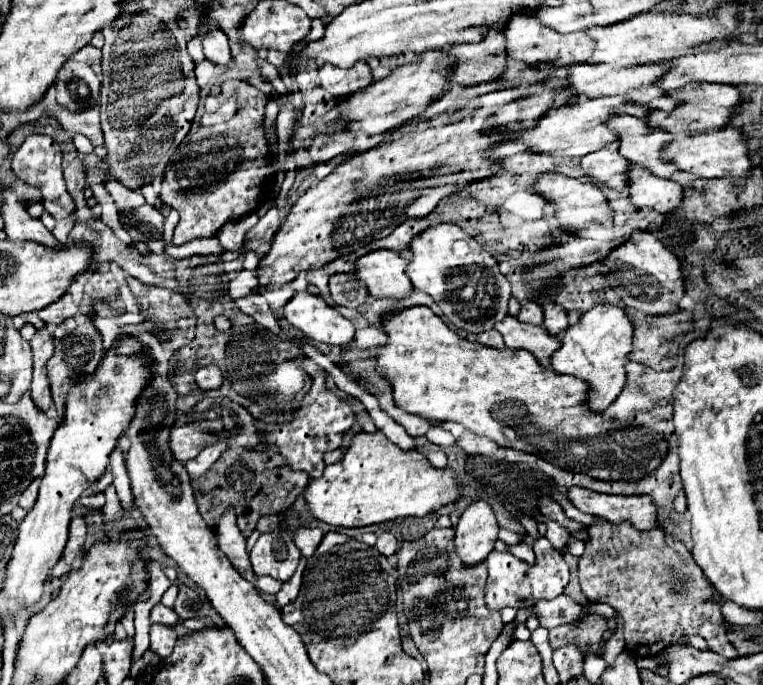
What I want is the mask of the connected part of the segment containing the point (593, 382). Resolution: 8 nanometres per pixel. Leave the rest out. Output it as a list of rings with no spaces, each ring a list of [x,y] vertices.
[[[598,304],[584,312],[580,322],[570,326],[564,334],[562,348],[552,356],[552,368],[560,374],[582,378],[590,384],[590,408],[606,410],[622,392],[626,384],[626,362],[632,352],[634,326],[628,314],[614,304]]]

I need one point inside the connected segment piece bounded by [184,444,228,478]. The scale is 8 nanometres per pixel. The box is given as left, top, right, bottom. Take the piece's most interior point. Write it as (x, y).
(197, 467)

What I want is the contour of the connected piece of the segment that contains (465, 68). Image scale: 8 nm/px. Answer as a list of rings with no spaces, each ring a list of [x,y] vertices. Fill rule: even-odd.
[[[490,30],[478,44],[460,44],[450,50],[458,56],[458,68],[454,68],[454,86],[478,86],[494,82],[506,72],[506,36]]]

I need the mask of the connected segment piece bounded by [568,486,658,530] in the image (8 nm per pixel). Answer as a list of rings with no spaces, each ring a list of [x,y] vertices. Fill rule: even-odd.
[[[570,486],[568,500],[578,510],[606,518],[614,524],[630,520],[638,530],[652,530],[658,526],[656,506],[650,500],[650,496],[610,496],[580,486]]]

